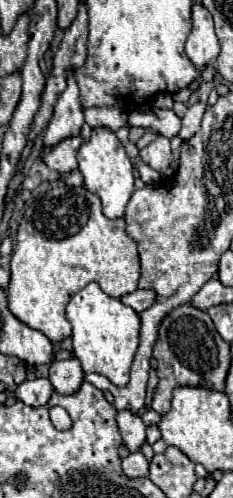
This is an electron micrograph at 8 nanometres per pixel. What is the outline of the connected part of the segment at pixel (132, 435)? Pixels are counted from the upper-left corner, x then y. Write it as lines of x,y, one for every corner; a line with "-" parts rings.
117,411
117,425
123,437
123,443
129,447
129,451
139,451
141,443
145,441
145,423
141,421
139,415

